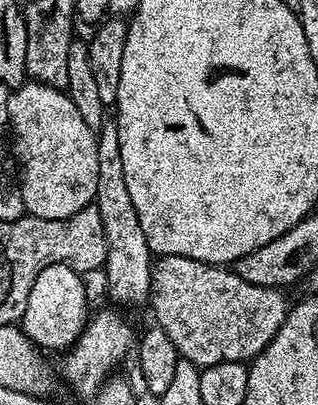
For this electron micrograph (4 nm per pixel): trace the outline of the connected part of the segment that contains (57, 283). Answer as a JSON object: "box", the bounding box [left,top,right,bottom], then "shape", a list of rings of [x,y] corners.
{"box":[19,263,89,352],"shape":[[[64,263],[49,265],[37,275],[19,323],[24,334],[38,348],[49,347],[53,351],[62,352],[79,339],[80,333],[86,327],[89,318],[87,307],[89,308],[89,300],[80,272]]]}

